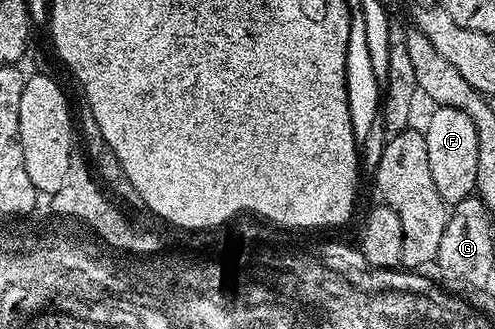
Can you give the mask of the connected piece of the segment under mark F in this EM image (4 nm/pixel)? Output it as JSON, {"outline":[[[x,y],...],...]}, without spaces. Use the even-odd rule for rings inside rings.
{"outline":[[[451,107],[432,108],[429,124],[423,127],[427,141],[427,161],[431,165],[431,177],[439,197],[446,205],[463,201],[477,189],[477,166],[479,165],[479,133],[475,131],[475,121],[463,111]]]}

